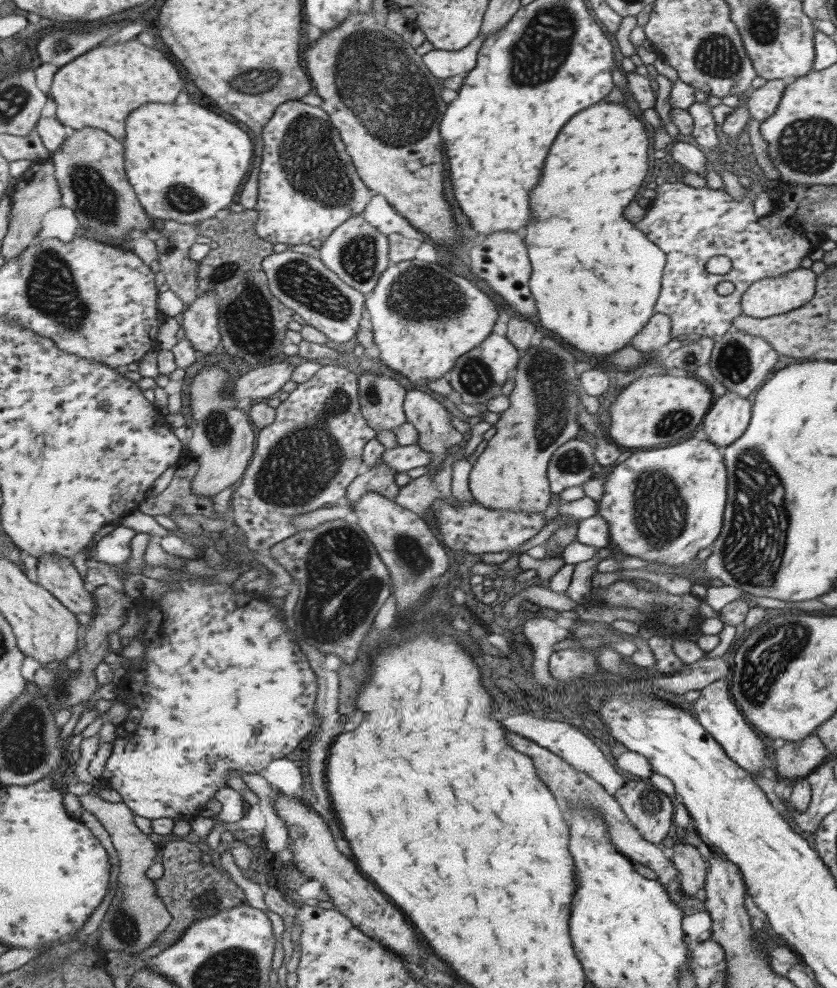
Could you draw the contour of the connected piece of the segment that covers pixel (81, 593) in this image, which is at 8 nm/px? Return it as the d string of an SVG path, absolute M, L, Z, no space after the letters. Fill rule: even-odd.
M54 552L40 556L36 573L38 584L53 593L71 612L95 617L95 598L86 588L86 581L79 570L73 566L71 557Z

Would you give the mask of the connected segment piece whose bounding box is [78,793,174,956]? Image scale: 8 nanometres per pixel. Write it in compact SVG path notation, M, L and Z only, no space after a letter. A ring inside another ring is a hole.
M87 793L78 796L84 810L94 815L108 831L112 844L120 859L118 883L112 901L98 927L99 946L105 950L119 950L137 956L155 944L155 940L170 927L174 916L158 895L156 882L147 878L151 863L155 864L157 846L148 834L144 834L135 824L135 813L123 802L107 802L101 796Z

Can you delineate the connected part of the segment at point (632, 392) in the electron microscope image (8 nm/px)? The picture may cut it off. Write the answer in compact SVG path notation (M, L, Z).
M669 371L639 378L621 388L609 406L608 438L627 448L665 448L689 440L709 410L713 394L708 384L697 378Z

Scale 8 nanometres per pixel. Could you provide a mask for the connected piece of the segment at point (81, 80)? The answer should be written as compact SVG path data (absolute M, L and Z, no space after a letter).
M135 39L93 48L82 57L72 60L59 69L51 89L52 99L57 105L55 116L61 124L74 131L86 127L99 128L121 141L127 136L126 121L131 112L141 108L143 104L149 104L149 102L171 104L179 98L181 92L183 92L183 78L181 78L177 66L163 52L143 46Z

